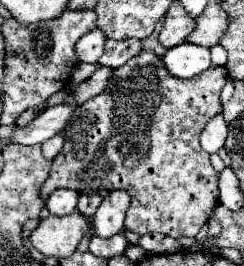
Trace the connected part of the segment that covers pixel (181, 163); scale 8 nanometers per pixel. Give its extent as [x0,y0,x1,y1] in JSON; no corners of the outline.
[41,51,227,237]

